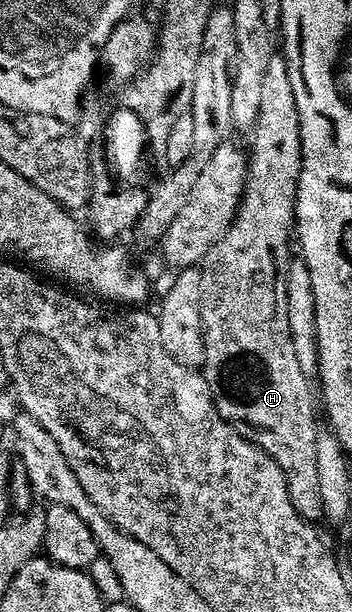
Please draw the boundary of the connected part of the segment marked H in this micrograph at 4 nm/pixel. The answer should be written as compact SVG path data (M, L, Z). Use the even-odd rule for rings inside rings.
M275 53L272 58L268 61L268 70L264 73L264 82L260 85L260 113L258 114L258 119L253 125L252 128L252 136L254 135L254 140L250 143L250 151L248 150L248 164L246 166L246 184L244 185L244 189L242 190L242 200L238 202L238 212L234 214L233 221L230 222L230 228L219 237L216 242L208 249L208 253L202 259L200 264L200 270L202 273L202 292L200 293L200 317L202 318L202 336L204 337L204 349L206 350L206 361L205 366L215 367L218 371L209 371L205 372L206 380L208 381L208 385L210 386L210 392L214 395L214 404L216 405L216 409L221 415L224 417L224 421L226 423L230 423L233 425L236 430L239 431L242 436L249 441L249 443L254 443L257 445L260 450L264 453L268 453L268 457L272 457L272 461L276 461L277 463L283 463L282 472L284 473L284 477L286 478L286 484L288 485L288 497L292 501L292 505L296 509L296 513L300 516L300 518L305 519L307 521L318 521L323 518L322 514L322 505L320 499L320 486L319 486L319 470L316 467L316 435L317 431L320 428L320 419L314 416L314 403L316 407L316 399L310 396L310 385L311 382L308 378L303 375L300 371L299 362L296 361L296 354L295 354L295 346L292 343L292 333L289 331L289 317L288 317L288 301L286 300L286 276L291 272L292 267L290 267L290 243L292 247L292 232L295 230L296 224L294 221L294 206L296 205L296 197L298 196L298 182L300 181L300 169L302 168L302 142L300 141L300 117L298 116L298 110L296 109L296 93L292 91L292 77L289 76L289 67L286 64L286 56L282 53Z

